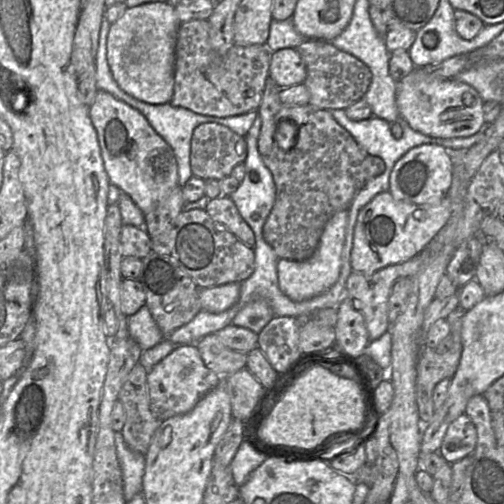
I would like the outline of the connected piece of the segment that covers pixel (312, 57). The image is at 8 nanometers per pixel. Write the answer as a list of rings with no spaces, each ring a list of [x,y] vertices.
[[[307,40],[297,46],[296,51],[305,63],[307,76],[304,85],[310,93],[309,105],[320,109],[346,109],[367,92],[372,73],[369,67],[355,56],[339,50],[325,40]]]

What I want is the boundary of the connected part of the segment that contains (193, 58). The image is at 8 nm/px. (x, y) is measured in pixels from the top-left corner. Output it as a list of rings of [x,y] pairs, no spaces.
[[[193,19],[181,23],[175,50],[174,93],[170,104],[219,118],[258,110],[273,52],[266,44],[233,44],[225,55],[220,55],[210,44],[209,28],[207,20]]]

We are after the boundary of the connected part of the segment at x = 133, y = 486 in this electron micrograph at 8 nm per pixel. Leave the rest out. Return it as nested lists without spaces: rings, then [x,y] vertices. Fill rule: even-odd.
[[[115,432],[115,446],[122,471],[124,498],[127,502],[136,494],[143,492],[146,453],[131,450],[127,446],[122,432]]]

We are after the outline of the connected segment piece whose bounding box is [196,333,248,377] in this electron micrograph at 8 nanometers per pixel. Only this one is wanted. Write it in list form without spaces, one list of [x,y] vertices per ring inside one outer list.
[[[215,333],[204,336],[196,346],[205,366],[219,376],[229,376],[246,366],[248,354],[228,348]]]

